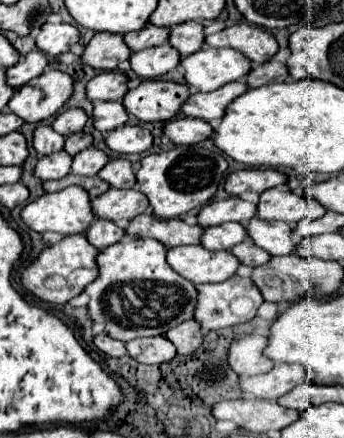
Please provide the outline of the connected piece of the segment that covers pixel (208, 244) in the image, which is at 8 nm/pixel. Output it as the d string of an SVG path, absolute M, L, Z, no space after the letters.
M223 223L215 227L205 227L201 235L201 245L209 251L219 249L231 249L231 245L237 245L247 239L247 231L239 223Z

